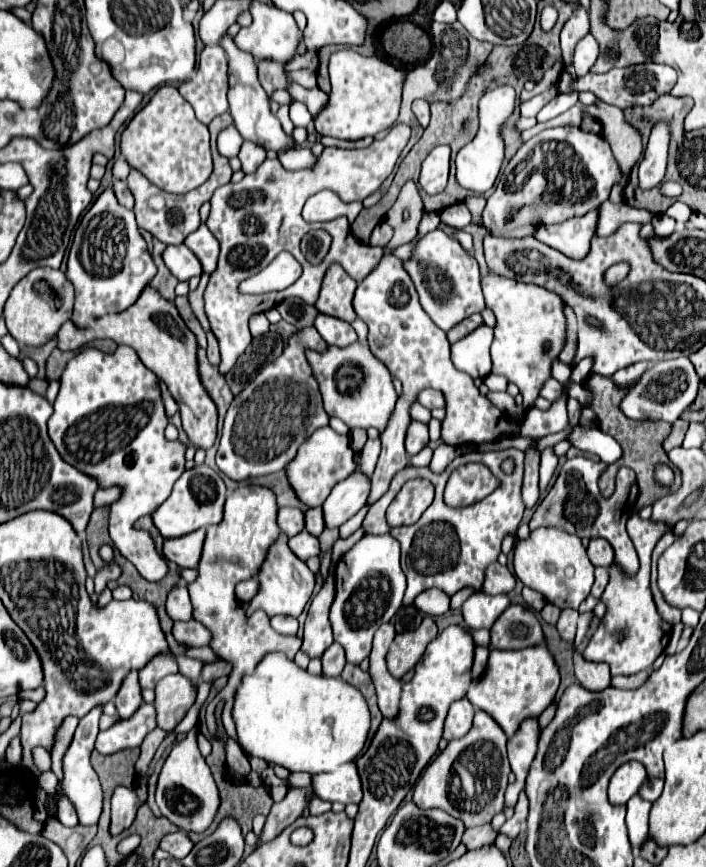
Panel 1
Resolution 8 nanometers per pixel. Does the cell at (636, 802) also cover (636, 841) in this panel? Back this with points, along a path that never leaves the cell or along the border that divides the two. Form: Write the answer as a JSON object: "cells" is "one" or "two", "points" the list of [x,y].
{"cells":"one","points":[[636,822]]}

